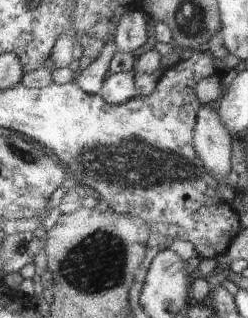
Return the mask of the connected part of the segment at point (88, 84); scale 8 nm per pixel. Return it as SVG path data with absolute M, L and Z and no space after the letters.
M109 41L99 56L87 68L82 68L76 75L75 84L79 85L83 92L99 94L103 88L105 79L109 75L110 61L115 55L114 41Z

